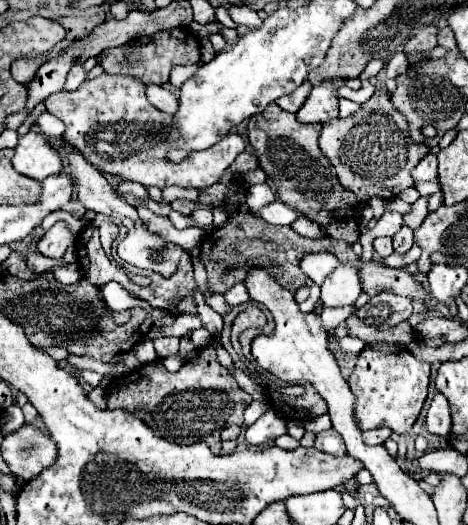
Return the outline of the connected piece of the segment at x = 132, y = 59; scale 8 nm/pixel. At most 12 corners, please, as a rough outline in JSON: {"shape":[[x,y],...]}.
{"shape":[[144,36],[108,48],[98,64],[108,74],[166,84],[170,70],[200,60],[198,40]]}

